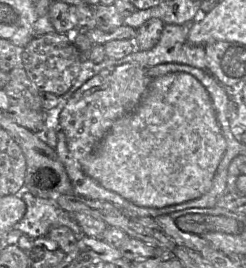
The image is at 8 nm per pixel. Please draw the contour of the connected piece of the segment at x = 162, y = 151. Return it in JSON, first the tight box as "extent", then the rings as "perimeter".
{"extent":[82,72,226,208],"perimeter":[[[174,72],[153,78],[149,83],[138,106],[131,112],[117,119],[96,145],[95,149],[82,161],[83,171],[96,180],[104,188],[119,194],[135,205],[161,208],[195,200],[212,187],[212,182],[218,166],[226,151],[226,140],[218,123],[212,100],[202,83],[186,72]]]}

